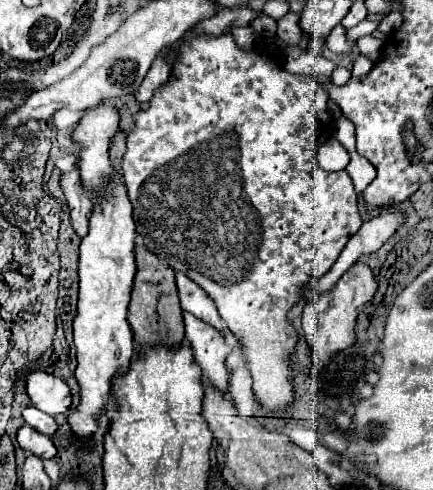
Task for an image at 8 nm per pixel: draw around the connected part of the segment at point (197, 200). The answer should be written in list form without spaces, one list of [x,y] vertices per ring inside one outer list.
[[[186,31],[186,35],[178,41],[178,49],[180,49],[180,57],[172,67],[170,79],[160,89],[156,89],[154,97],[150,99],[150,107],[134,115],[134,127],[126,135],[126,153],[122,155],[122,169],[124,169],[124,179],[128,185],[128,197],[134,207],[136,233],[144,239],[144,245],[152,253],[156,253],[166,265],[170,265],[174,271],[184,273],[194,283],[198,283],[204,291],[208,291],[208,295],[214,299],[220,311],[220,317],[226,321],[230,333],[244,347],[246,369],[250,371],[252,391],[254,391],[256,401],[260,403],[260,409],[264,413],[284,413],[294,401],[290,357],[296,351],[296,343],[298,343],[298,331],[288,319],[288,313],[292,311],[296,303],[304,299],[306,287],[330,271],[330,267],[336,263],[348,239],[362,225],[362,217],[358,211],[358,195],[354,191],[354,185],[348,173],[346,171],[330,173],[330,171],[324,171],[316,163],[316,153],[320,145],[324,145],[324,143],[318,145],[318,141],[328,141],[334,131],[334,119],[328,113],[330,97],[326,91],[330,77],[288,73],[274,59],[270,59],[268,49],[244,51],[236,45],[230,33],[196,37],[192,35],[192,31]]]

